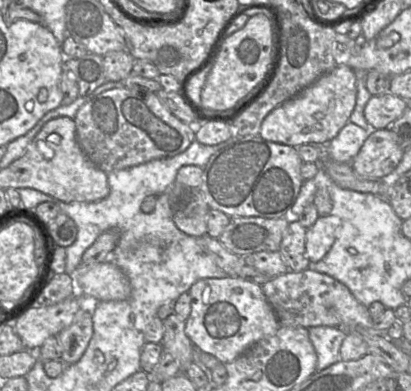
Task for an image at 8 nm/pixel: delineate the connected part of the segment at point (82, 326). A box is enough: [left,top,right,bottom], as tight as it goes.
[57,305,92,365]

